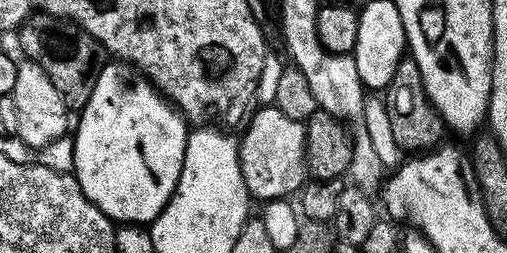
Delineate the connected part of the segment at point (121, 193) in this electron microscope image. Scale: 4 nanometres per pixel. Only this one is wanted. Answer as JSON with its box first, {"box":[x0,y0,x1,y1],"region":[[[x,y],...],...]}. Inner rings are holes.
{"box":[72,60,187,224],"region":[[[109,60],[102,65],[95,80],[95,92],[91,92],[91,100],[87,100],[78,118],[81,119],[75,122],[77,134],[72,135],[75,148],[73,174],[87,200],[91,200],[91,204],[99,207],[114,223],[152,224],[161,215],[179,184],[187,137],[184,117],[136,66]]]}

